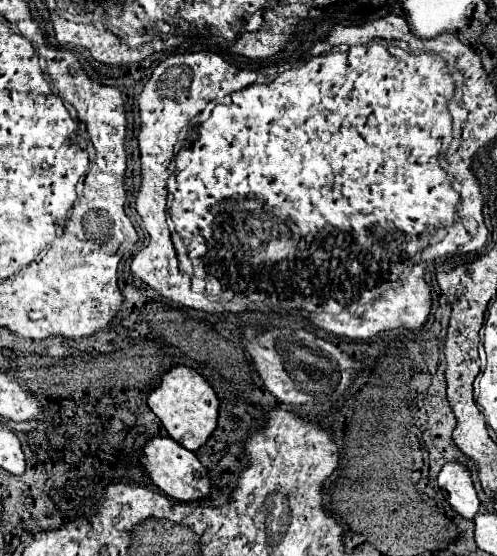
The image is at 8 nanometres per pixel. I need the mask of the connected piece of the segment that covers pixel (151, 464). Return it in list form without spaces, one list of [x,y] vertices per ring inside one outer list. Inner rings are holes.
[[[169,436],[149,438],[145,442],[145,446],[141,448],[139,464],[145,472],[145,476],[157,488],[177,502],[193,502],[193,500],[203,500],[209,496],[209,478],[205,474],[203,464],[197,460],[197,456],[193,452],[189,452],[187,448],[183,448]]]

